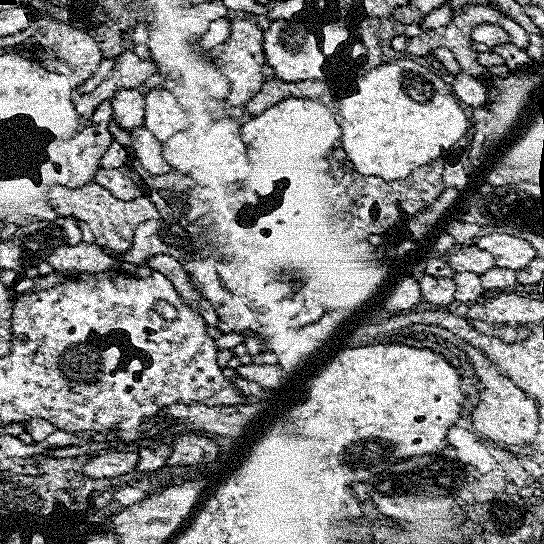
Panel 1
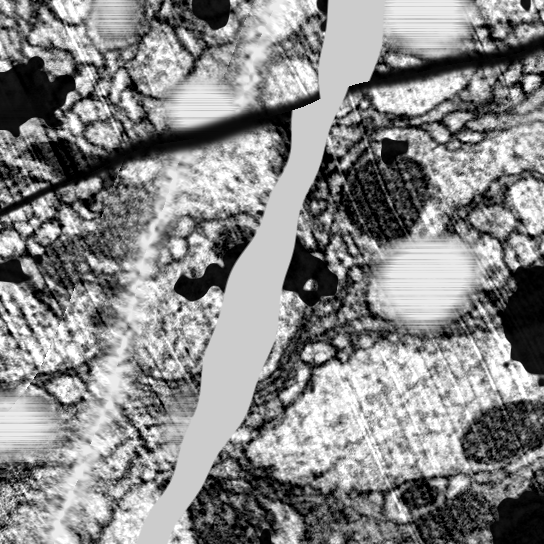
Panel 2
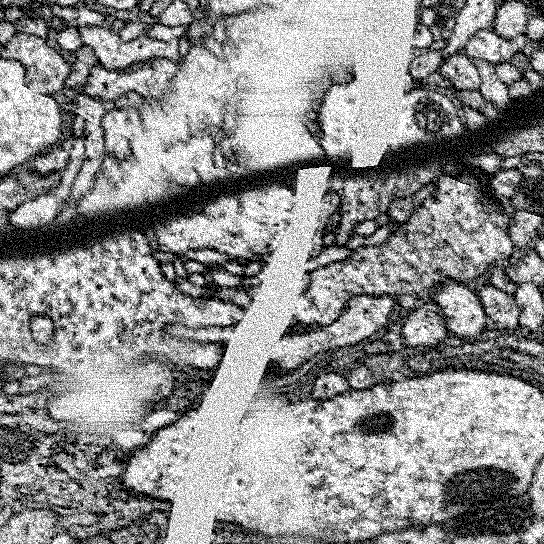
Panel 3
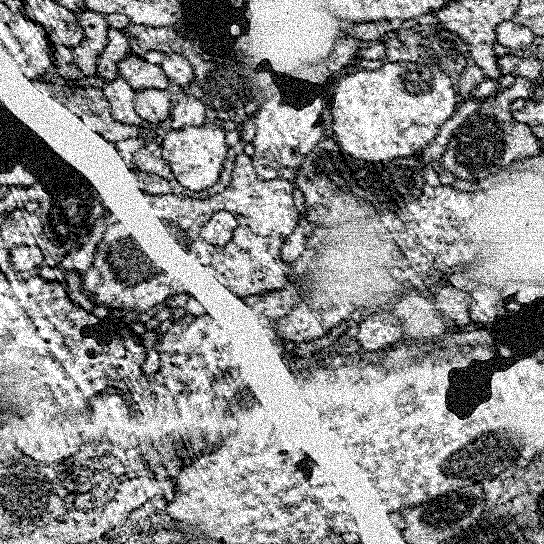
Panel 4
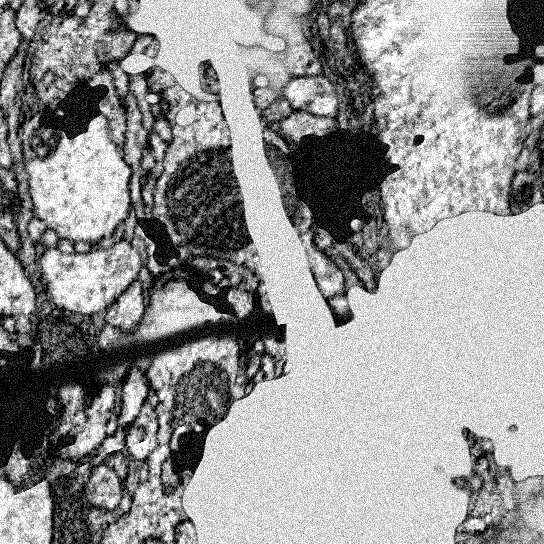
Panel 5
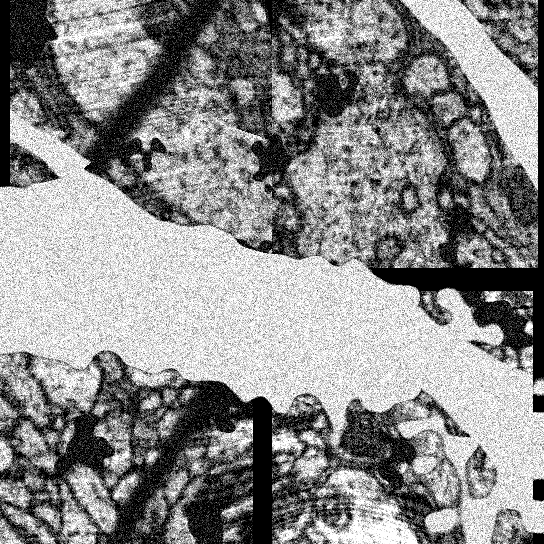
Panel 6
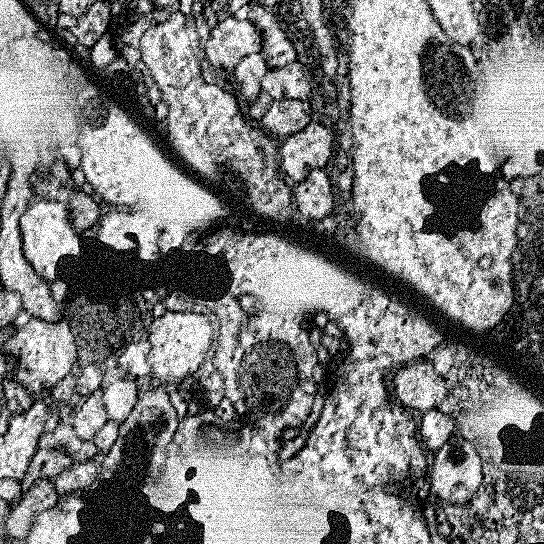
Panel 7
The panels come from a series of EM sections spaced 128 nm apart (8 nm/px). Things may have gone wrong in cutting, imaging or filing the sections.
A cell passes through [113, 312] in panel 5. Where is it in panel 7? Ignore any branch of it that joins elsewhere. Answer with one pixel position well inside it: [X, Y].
[170, 240]

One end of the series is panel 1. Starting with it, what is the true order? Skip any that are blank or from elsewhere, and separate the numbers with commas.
1, 3, 6, 4, 7, 2, 5

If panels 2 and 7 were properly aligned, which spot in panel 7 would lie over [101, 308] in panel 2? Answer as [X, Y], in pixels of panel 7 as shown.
[350, 406]

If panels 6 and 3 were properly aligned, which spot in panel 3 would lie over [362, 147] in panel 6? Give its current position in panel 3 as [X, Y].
[105, 291]

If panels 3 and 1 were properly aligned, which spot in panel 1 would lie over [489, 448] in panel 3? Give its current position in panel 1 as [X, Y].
[406, 411]

